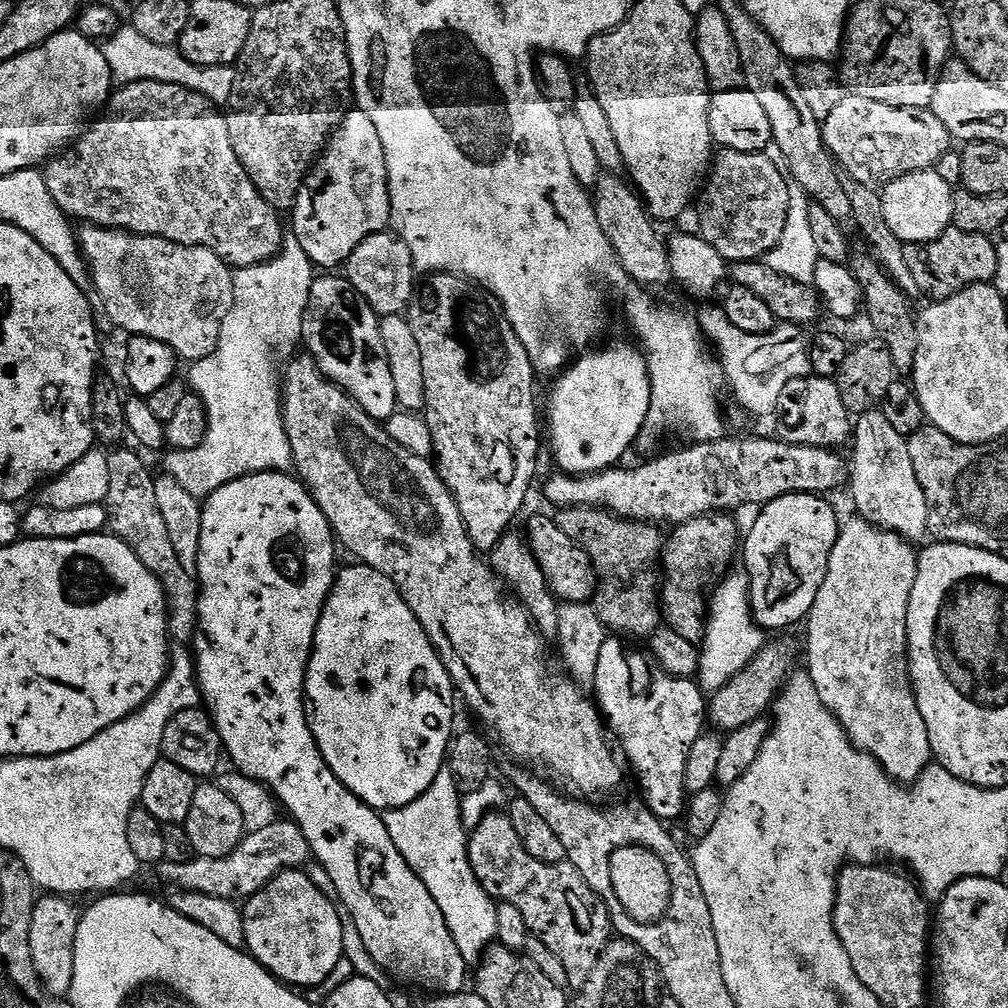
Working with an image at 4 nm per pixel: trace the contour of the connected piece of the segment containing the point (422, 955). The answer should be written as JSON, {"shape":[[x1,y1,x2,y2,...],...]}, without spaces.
{"shape":[[255,472,252,476,243,476,234,482,224,484,218,490,209,494,202,504,202,542,198,546,198,562,196,563,195,575,199,581,199,600,197,602,197,626,194,639,194,659,196,662,196,680,200,684,200,694,206,711,211,716,214,726,220,735,220,743,223,751,232,759,231,767,243,776,254,778,265,784,272,795,282,805,289,817,302,830,302,834,308,843,308,851,324,867,332,888,336,891,335,899,342,905,347,919,362,934,362,942,366,942,366,950,370,950,370,958,379,968,387,972,393,981,401,980,404,984,413,984,416,988,425,988,428,994,441,996,456,996,465,991,467,982,470,980,470,966,462,958,462,950,454,942,450,930,446,926,446,918,442,918,442,910,438,910,438,902,426,890,426,886,410,870,408,860,402,858,398,846,390,838,390,834,384,825,384,817,369,804,364,804,349,788,344,787,334,773,328,769,328,764,322,758,322,754,316,745,314,734,308,725,308,716,304,713,304,679,308,673,308,659,312,656,312,643,316,637,316,627,320,621,320,615,324,609,324,603,332,592,332,586,338,575,336,564,336,548,338,541,332,534,332,527,322,514,318,502,314,502,311,492,304,487,303,480,288,472]]}

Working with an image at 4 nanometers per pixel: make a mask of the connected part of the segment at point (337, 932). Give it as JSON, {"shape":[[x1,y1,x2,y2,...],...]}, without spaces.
{"shape":[[300,870,278,874,263,890,249,896,242,904,248,955,277,980,296,990,316,988,326,983,344,960,345,921,341,909,335,903,308,904,307,898,300,896,300,892,312,896,316,888,304,874]]}

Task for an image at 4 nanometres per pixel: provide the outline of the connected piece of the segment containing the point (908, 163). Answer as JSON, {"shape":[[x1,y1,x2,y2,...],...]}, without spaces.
{"shape":[[863,94,845,95,844,100,838,102,837,108,834,109,834,114,830,114,830,118,823,120,822,131,824,134,824,145,828,147,828,153,832,155,832,159,836,161,837,165,839,165,851,179,857,180,860,184,871,184,873,186,889,184,892,180,902,178,911,172,926,172,935,169,939,160,950,151,954,144,952,135,946,130,946,126,942,126,942,122,938,122,938,118,931,110,927,108,895,108,894,106,886,106,886,102,874,102,874,98,866,98]]}

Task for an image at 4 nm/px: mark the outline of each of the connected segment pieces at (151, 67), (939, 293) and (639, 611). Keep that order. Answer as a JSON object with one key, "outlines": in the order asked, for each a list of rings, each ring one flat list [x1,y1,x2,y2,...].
{"outlines":[[[130,26,121,27,115,36,109,36,103,45,104,57,112,71,112,79,117,85,136,84,140,80,157,80,163,84,177,84,191,92,202,94,213,105,220,106,226,100,226,74,224,68,203,68,190,62,175,47,167,48,142,38,138,30]],[[955,226,925,244,906,244,904,253,906,254,906,266,910,268,910,274,914,276,914,282,921,293,925,292,929,301,935,302,945,300,962,290,966,290,975,284,992,284,996,278,998,268,997,245,991,244,993,241,987,236,978,234,966,234,958,230]],[[562,508,555,513,554,519,566,538,583,547,592,560,592,569,597,577,602,578,590,601,590,608,596,611,595,619,609,633,624,638,647,638,656,633,662,624,662,576,658,571,658,561,664,551,665,533,655,524,624,520,603,508]]]}

